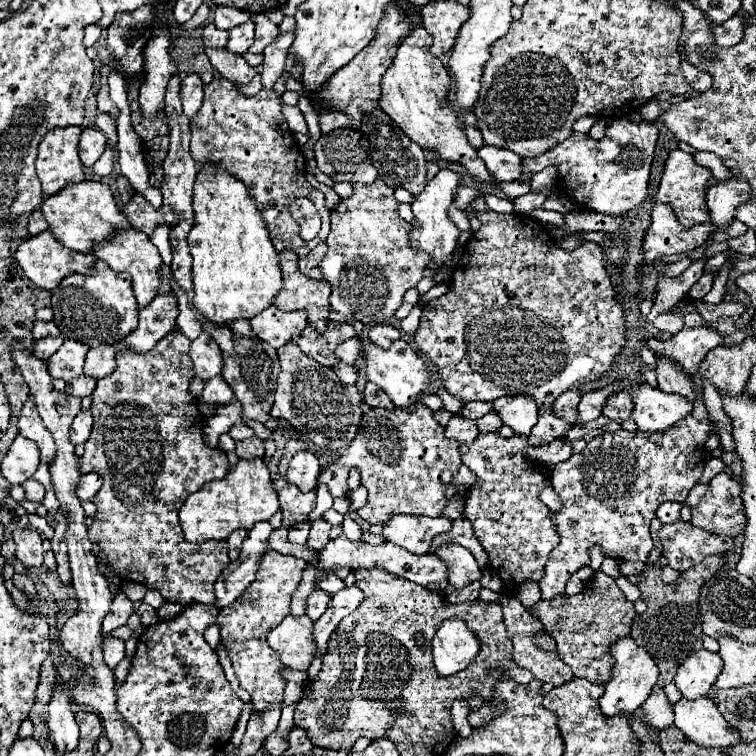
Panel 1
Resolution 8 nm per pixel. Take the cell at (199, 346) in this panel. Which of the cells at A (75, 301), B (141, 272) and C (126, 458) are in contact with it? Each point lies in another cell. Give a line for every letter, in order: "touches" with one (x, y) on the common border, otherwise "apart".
A: apart
B: apart
C: touches (191, 360)

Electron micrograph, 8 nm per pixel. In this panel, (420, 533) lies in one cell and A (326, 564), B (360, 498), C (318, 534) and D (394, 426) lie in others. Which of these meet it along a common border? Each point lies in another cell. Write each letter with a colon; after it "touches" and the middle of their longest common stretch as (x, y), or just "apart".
A: touches (405, 549)
B: apart
C: apart
D: touches (410, 514)

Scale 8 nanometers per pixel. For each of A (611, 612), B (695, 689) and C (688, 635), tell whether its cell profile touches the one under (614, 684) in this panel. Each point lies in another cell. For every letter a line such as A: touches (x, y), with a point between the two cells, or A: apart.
A: touches (612, 656)
B: apart
C: touches (651, 657)

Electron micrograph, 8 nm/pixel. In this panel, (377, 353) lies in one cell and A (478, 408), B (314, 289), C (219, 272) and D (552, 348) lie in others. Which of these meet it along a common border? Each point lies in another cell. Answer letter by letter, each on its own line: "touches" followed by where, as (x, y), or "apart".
A: apart
B: apart
C: apart
D: touches (421, 355)

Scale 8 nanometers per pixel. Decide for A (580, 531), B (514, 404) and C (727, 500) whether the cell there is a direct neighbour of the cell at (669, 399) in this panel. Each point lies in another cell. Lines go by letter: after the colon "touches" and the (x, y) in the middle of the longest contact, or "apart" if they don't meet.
A: touches (666, 428)
B: apart
C: apart

